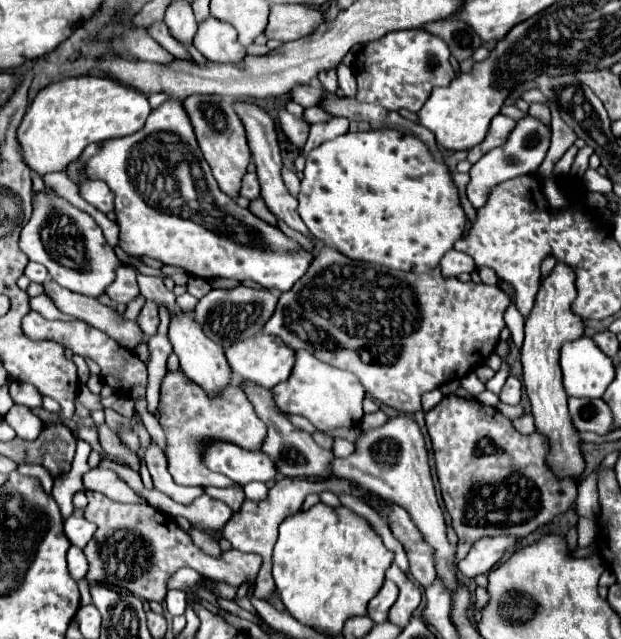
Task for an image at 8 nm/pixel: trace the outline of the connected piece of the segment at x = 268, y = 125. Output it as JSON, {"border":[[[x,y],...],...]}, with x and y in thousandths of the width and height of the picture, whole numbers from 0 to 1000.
{"border":[[[377,163],[377,172],[380,178],[390,185],[390,194],[396,200],[396,210],[399,210],[399,225],[403,225],[403,235],[406,235],[406,250],[412,257],[412,269],[415,269],[415,282],[419,282],[419,291],[422,291],[422,313],[428,316],[432,329],[457,344],[467,357],[486,363],[490,369],[499,372],[499,363],[493,360],[493,351],[480,341],[480,332],[477,332],[477,310],[464,304],[457,285],[454,285],[454,275],[451,275],[451,266],[454,266],[454,250],[451,250],[451,228],[448,228],[448,216],[444,216],[444,203],[441,203],[441,191],[438,185],[415,166],[409,163]]]}

